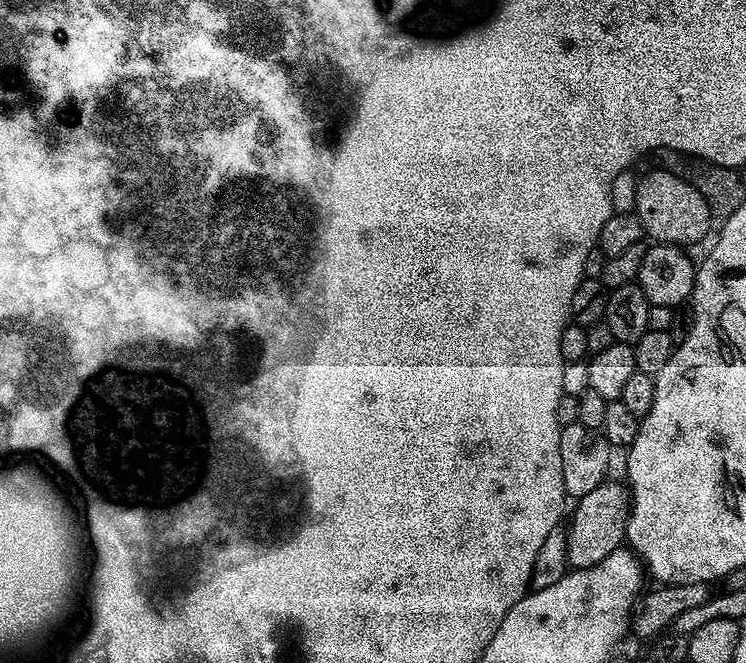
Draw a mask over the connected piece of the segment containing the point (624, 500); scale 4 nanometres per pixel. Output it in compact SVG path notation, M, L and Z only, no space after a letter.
M623 483L599 484L590 494L575 501L576 513L572 516L572 525L566 529L568 538L568 562L573 569L589 568L602 558L614 554L624 543L628 534L628 513L630 511L630 492Z

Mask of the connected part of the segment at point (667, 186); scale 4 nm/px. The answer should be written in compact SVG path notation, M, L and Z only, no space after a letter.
M667 170L652 172L649 176L646 174L640 176L640 185L638 186L638 198L636 199L635 215L642 222L645 233L653 241L661 244L674 244L677 246L687 246L703 240L709 235L708 227L714 224L712 212L708 208L706 198L690 182L686 182L682 177L675 176Z

